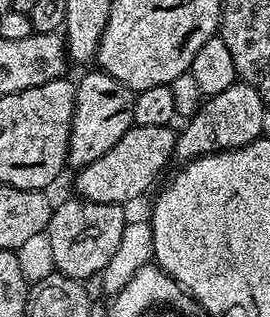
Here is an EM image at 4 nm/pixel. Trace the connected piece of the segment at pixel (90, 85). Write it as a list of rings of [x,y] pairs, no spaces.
[[[93,70],[85,74],[76,84],[76,101],[74,102],[74,118],[70,126],[68,139],[67,167],[79,170],[90,166],[126,134],[126,130],[134,127],[134,93],[131,88],[122,86],[118,78],[110,78],[110,74]]]

